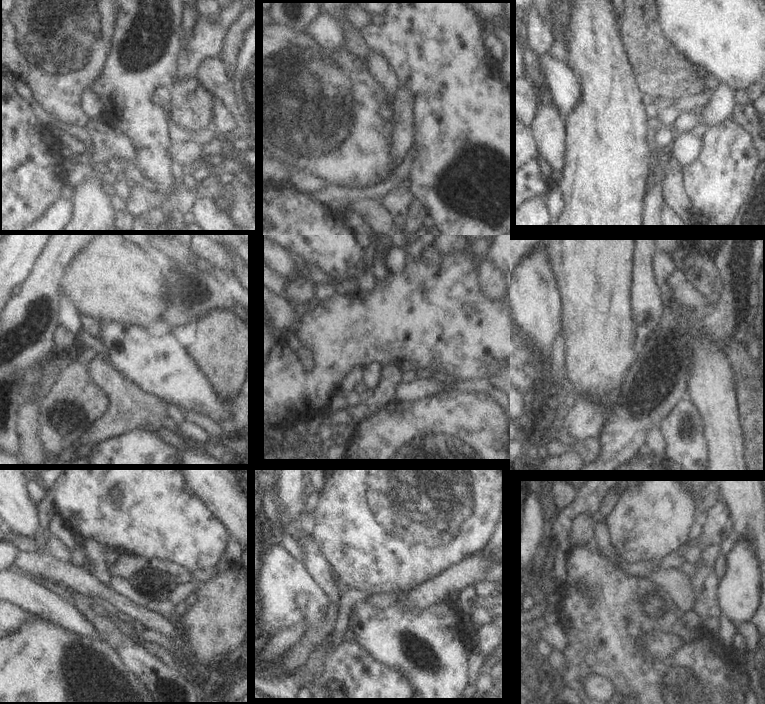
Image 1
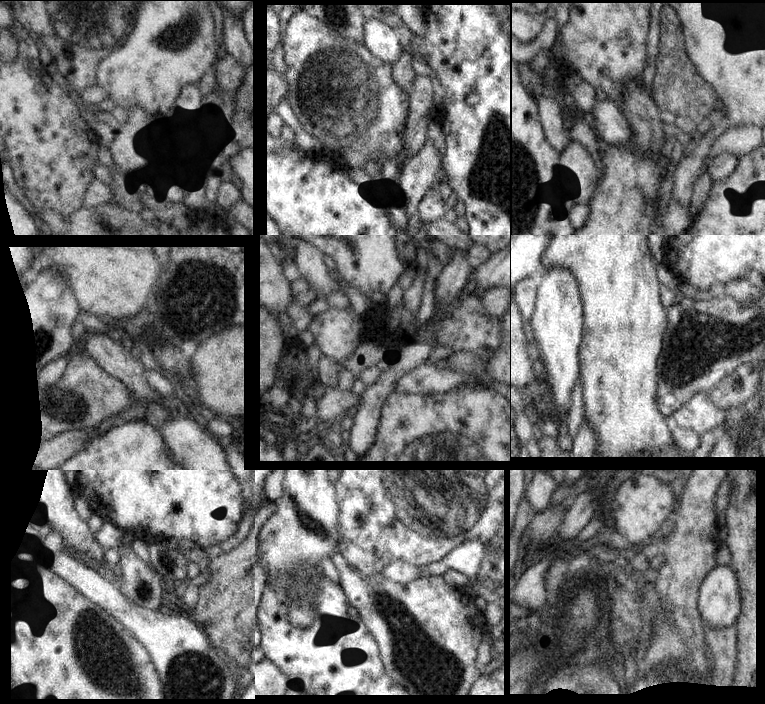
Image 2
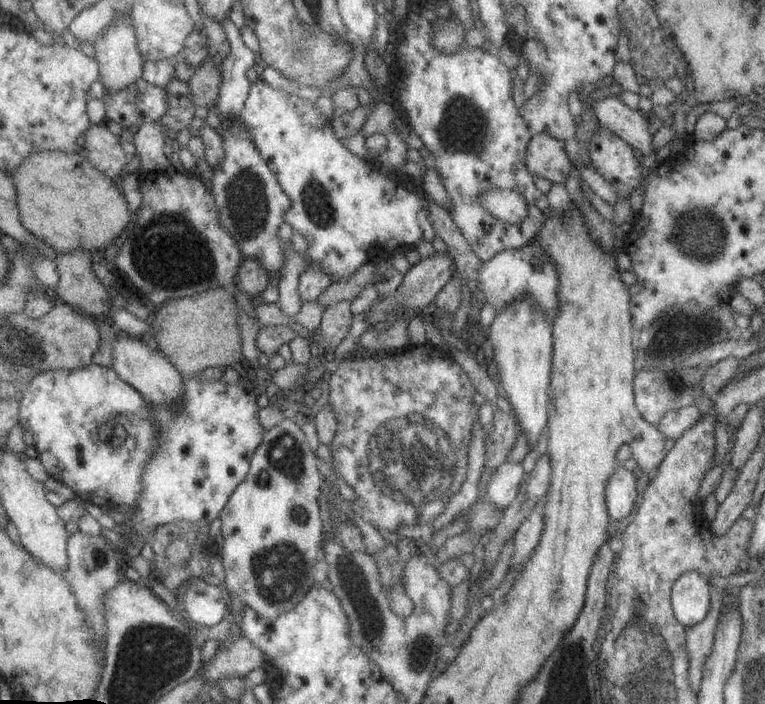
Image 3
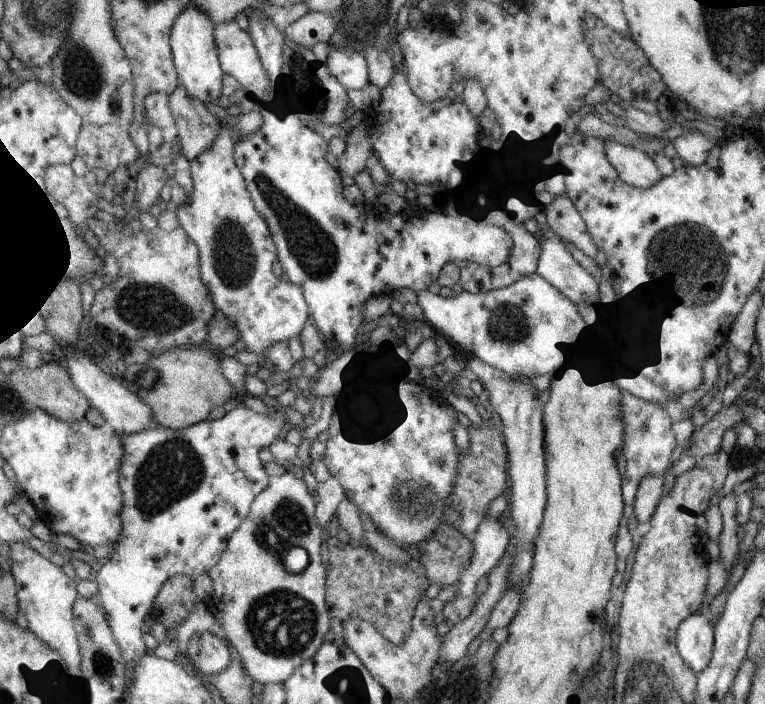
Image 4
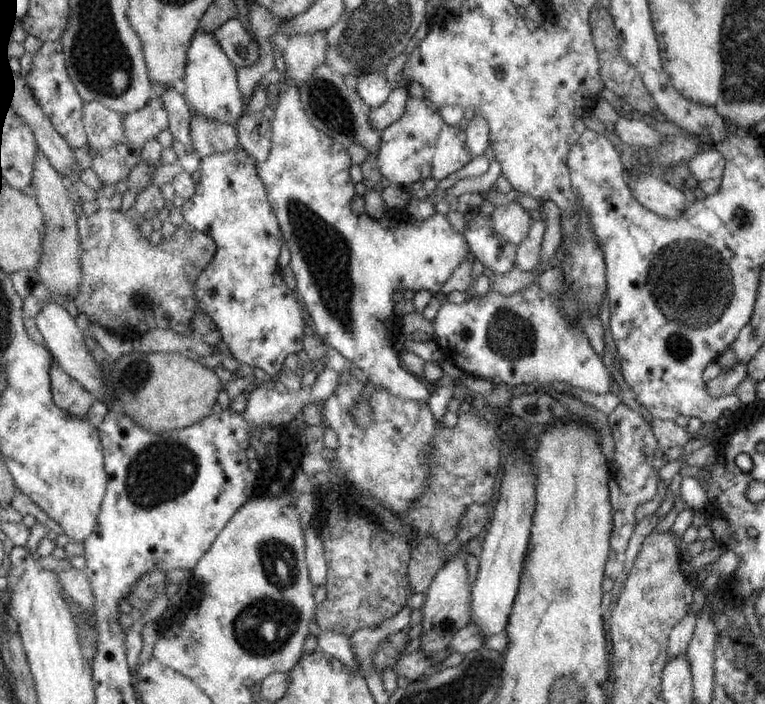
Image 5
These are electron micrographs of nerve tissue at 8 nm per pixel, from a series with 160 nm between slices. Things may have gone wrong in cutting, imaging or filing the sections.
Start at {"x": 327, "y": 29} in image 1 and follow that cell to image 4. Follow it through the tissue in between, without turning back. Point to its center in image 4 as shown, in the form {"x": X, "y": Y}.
{"x": 350, "y": 68}

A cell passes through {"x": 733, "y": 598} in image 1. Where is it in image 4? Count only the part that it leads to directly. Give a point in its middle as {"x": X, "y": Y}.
{"x": 695, "y": 638}

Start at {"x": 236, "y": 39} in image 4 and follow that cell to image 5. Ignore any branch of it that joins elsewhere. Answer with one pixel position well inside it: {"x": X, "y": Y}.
{"x": 242, "y": 51}

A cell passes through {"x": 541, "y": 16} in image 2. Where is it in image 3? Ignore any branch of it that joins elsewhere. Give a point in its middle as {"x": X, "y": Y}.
{"x": 490, "y": 11}

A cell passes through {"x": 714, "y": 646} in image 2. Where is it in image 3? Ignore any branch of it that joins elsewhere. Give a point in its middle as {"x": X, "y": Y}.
{"x": 699, "y": 638}

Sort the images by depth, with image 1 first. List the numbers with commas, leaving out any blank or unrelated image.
1, 2, 3, 4, 5

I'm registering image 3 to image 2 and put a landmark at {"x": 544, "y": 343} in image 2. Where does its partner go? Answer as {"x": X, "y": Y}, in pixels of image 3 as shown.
{"x": 513, "y": 325}

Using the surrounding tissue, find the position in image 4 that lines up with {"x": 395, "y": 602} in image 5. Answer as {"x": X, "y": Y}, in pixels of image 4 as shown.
{"x": 406, "y": 597}

